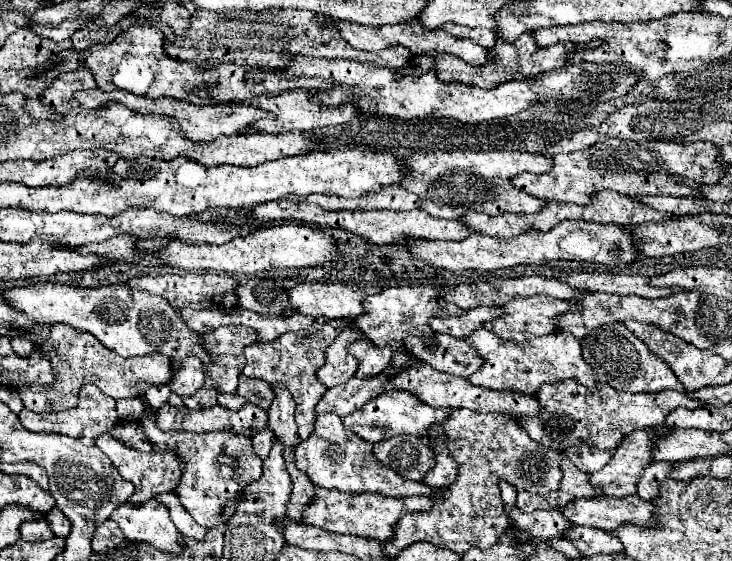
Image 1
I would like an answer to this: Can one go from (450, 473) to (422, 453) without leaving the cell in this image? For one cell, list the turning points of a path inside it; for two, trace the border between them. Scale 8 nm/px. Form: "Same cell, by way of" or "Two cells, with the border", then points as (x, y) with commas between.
Two cells, with the border (419, 481), (423, 480), (427, 476), (427, 473), (430, 470), (433, 470), (434, 466), (436, 465), (436, 453), (434, 452), (433, 447)

